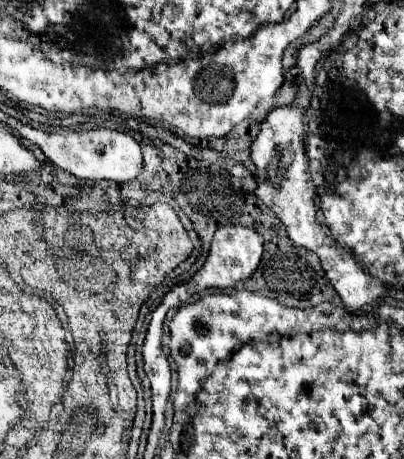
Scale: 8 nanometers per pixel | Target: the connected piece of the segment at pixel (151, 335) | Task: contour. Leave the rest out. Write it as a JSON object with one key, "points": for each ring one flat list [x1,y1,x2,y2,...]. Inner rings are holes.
{"points":[[156,308,142,346,142,354,144,354,144,370,150,380,154,396,162,396,166,400,170,394,170,366,162,348,164,318,166,318,166,312,158,312]]}

